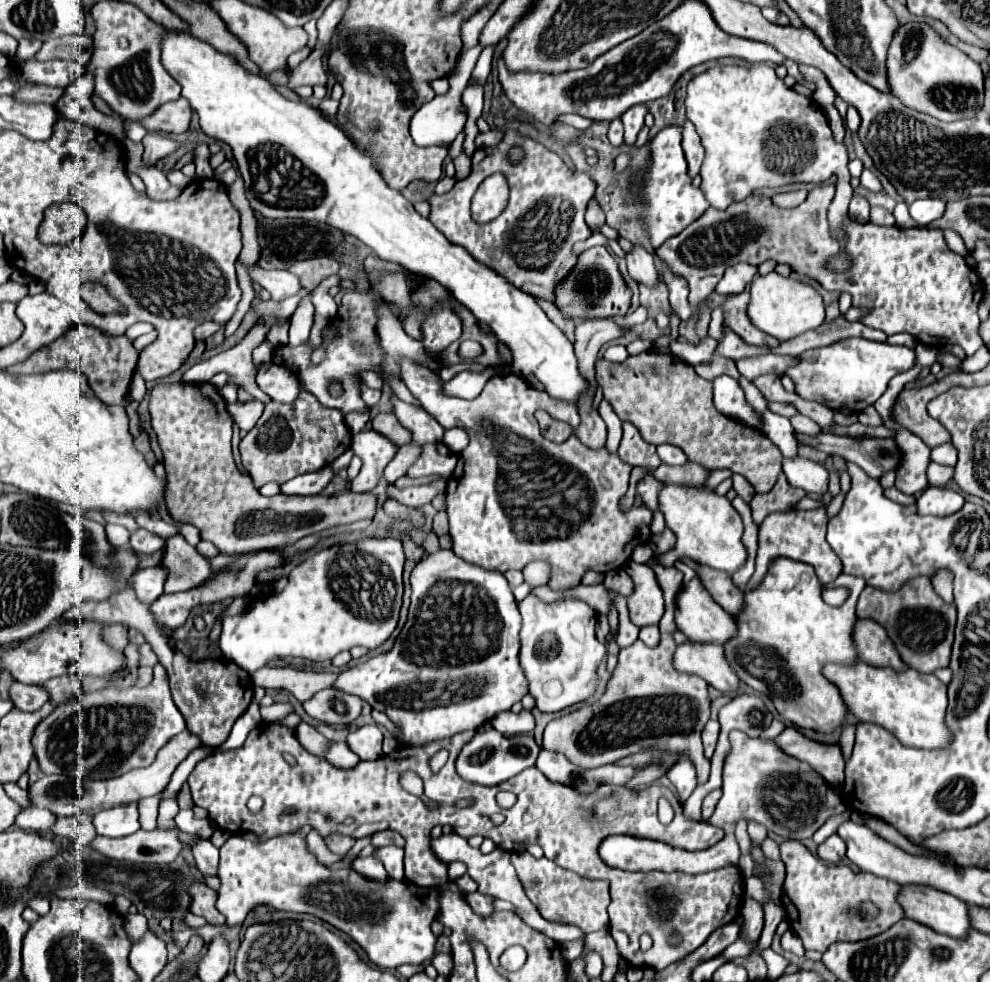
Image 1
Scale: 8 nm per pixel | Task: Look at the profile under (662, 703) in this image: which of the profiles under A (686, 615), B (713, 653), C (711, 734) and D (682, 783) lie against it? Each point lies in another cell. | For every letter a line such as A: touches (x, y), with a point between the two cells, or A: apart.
A: touches (675, 608)
B: touches (687, 672)
C: touches (702, 741)
D: touches (693, 763)

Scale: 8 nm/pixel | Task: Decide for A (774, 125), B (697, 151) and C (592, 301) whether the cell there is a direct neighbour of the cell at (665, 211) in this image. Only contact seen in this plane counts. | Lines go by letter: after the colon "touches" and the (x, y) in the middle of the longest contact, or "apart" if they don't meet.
A: touches (704, 196)
B: touches (684, 153)
C: apart

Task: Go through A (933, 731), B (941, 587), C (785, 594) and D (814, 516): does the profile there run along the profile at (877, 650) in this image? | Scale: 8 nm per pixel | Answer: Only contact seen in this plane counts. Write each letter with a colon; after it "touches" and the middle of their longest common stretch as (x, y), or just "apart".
A: touches (882, 667)
B: apart
C: touches (854, 641)
D: apart

